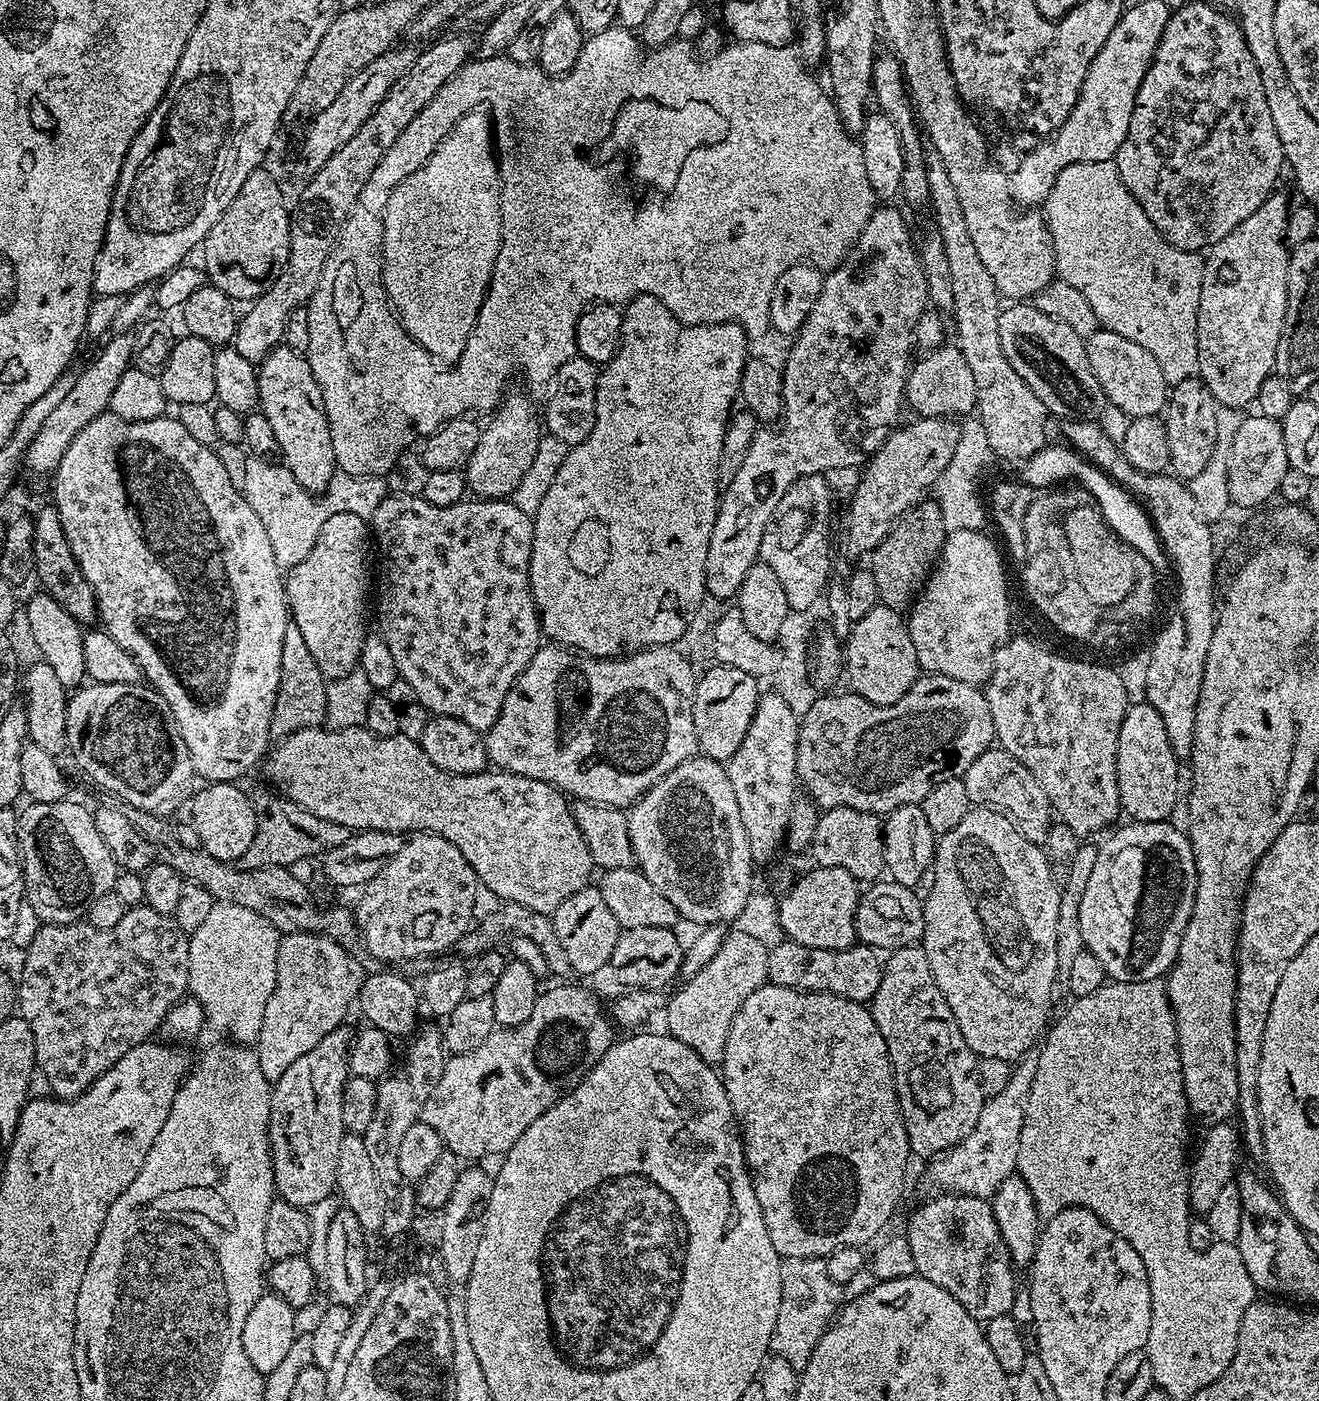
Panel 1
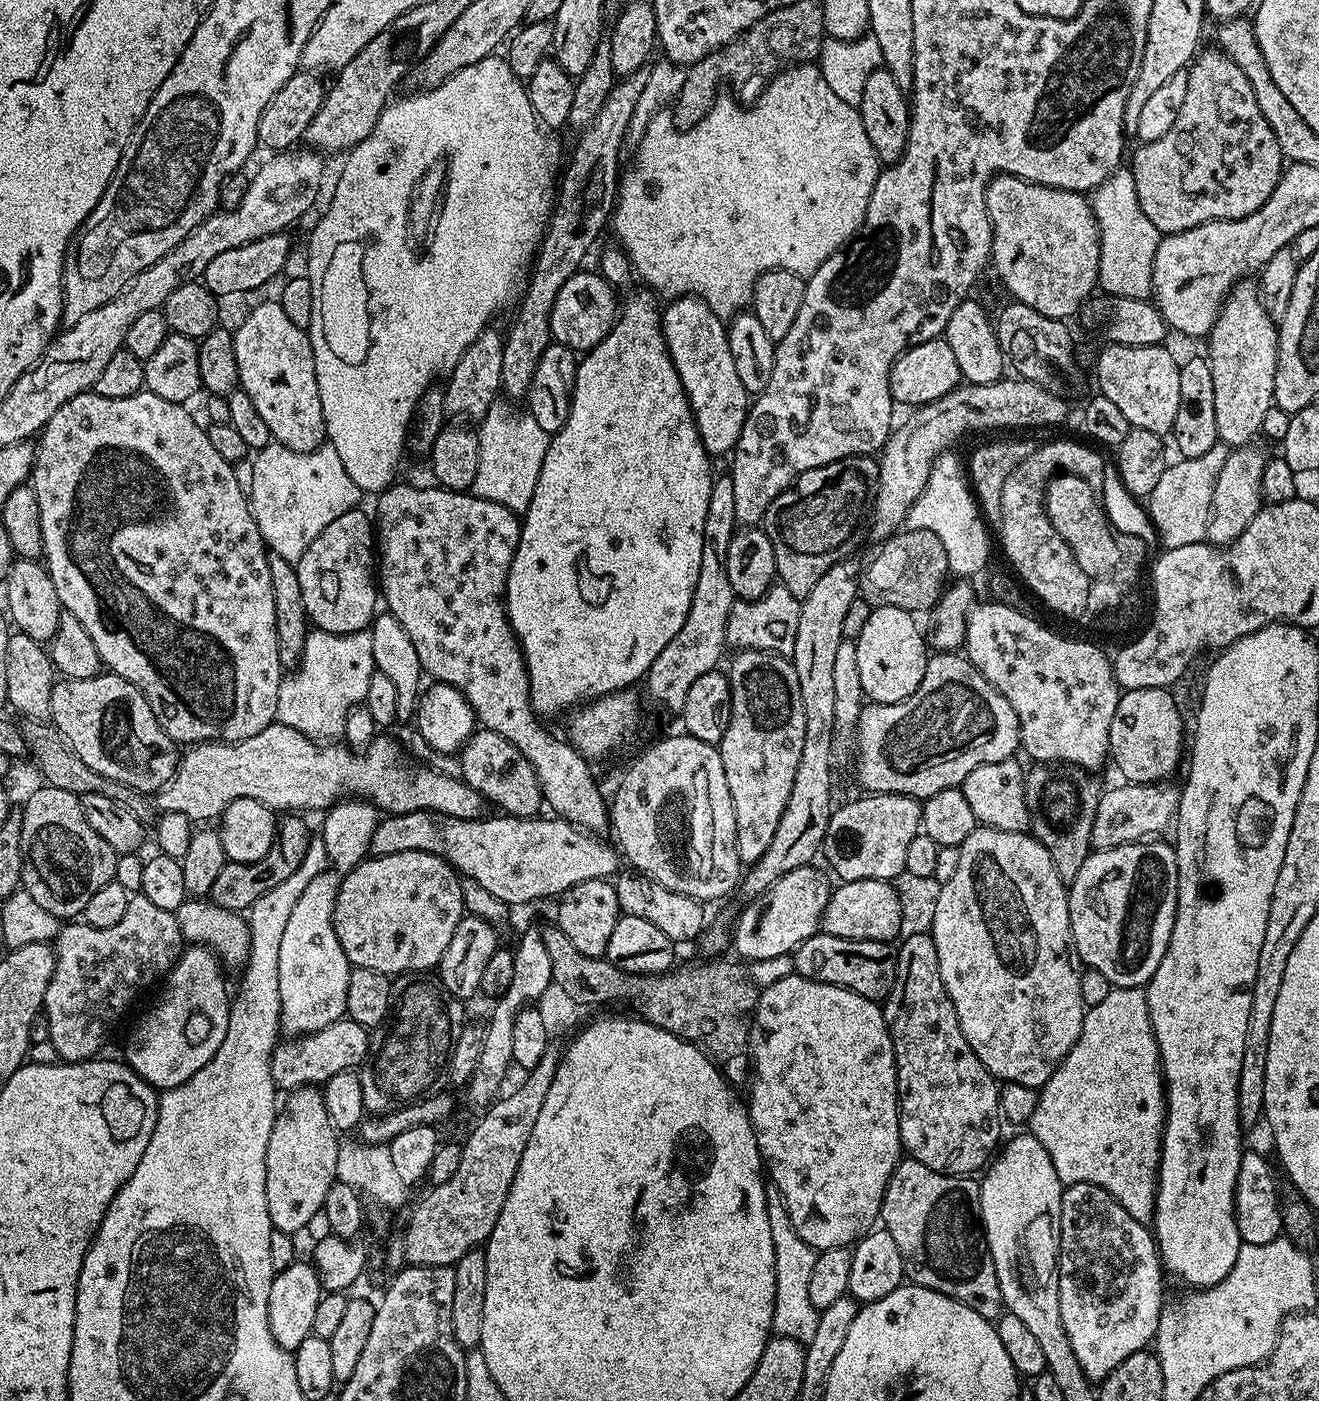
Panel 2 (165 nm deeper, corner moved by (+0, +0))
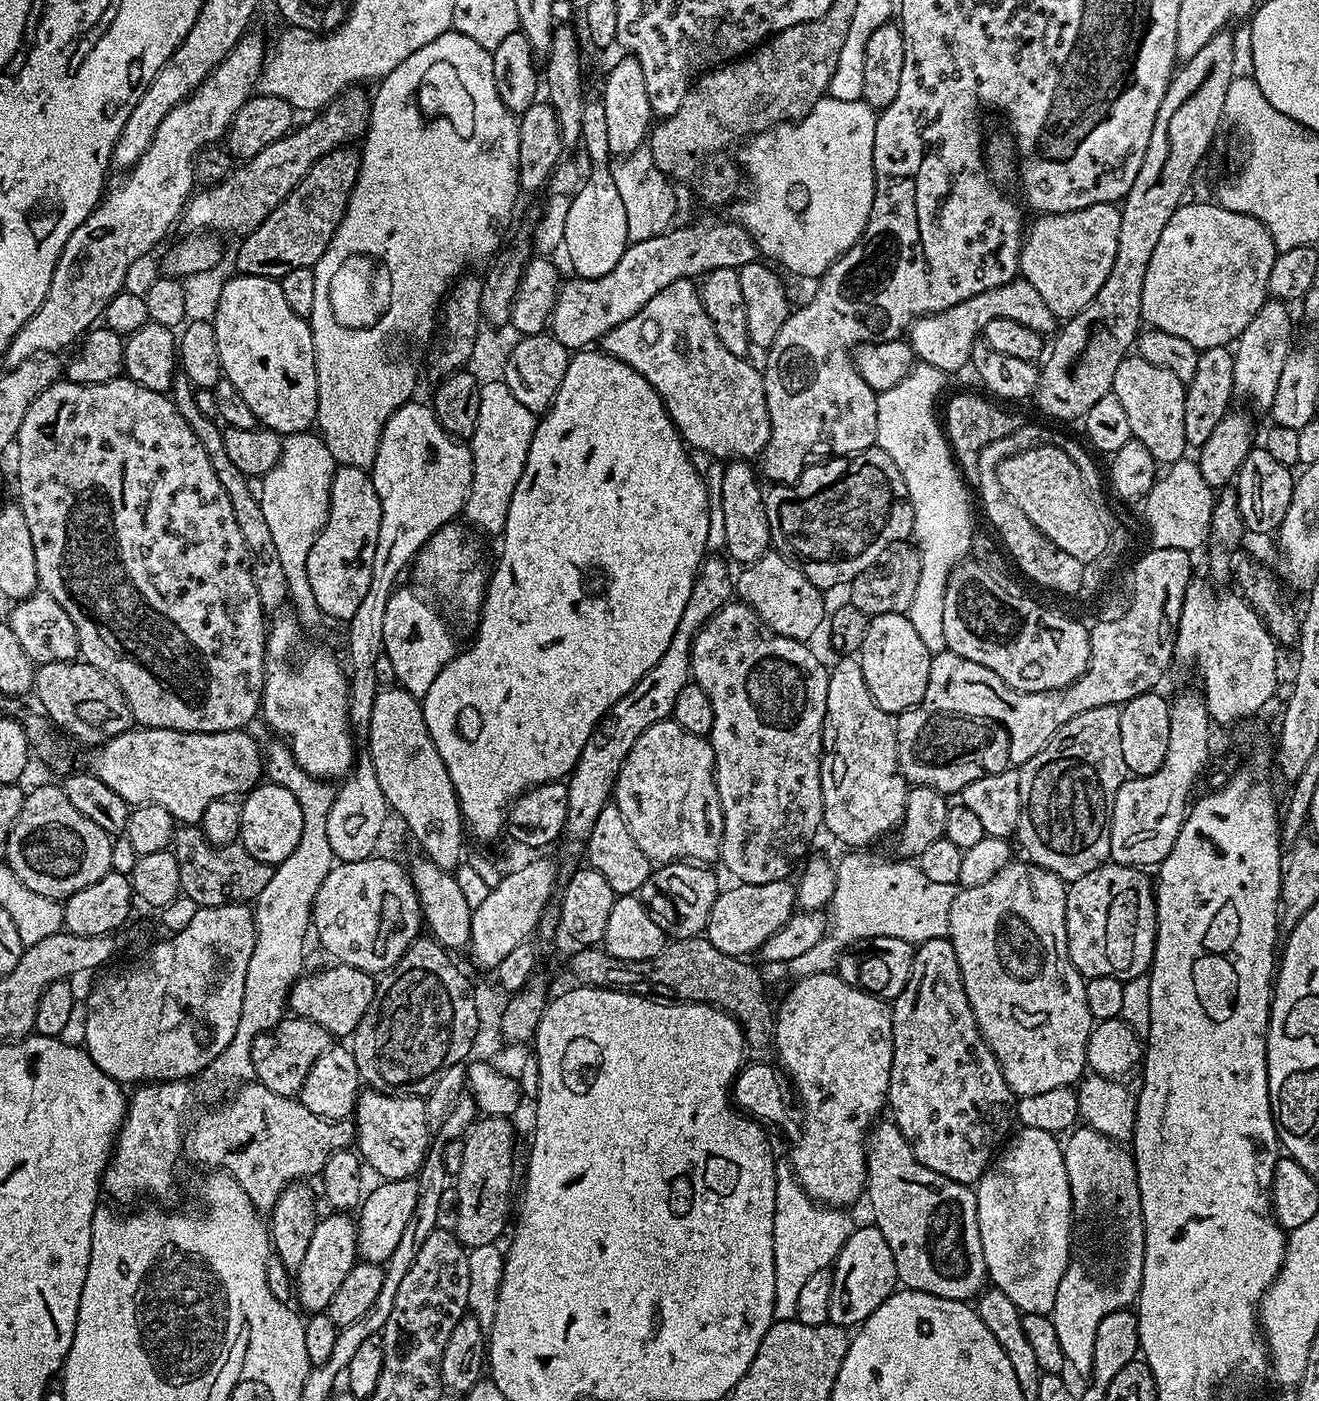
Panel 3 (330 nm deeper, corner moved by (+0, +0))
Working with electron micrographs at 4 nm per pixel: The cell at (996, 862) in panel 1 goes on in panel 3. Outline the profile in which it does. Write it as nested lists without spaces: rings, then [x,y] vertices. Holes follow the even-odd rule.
[[[1016,858],[997,870],[994,878],[982,882],[980,886],[960,888],[954,902],[950,906],[950,926],[948,927],[948,941],[954,946],[954,954],[958,954],[958,966],[962,974],[962,986],[966,990],[966,998],[972,1007],[974,1018],[978,1022],[978,1030],[992,1052],[992,1059],[998,1062],[1006,1082],[1010,1086],[1013,1097],[1019,1098],[1030,1094],[1042,1094],[1045,1090],[1058,1090],[1075,1085],[1085,1075],[1088,1068],[1088,1039],[1094,1027],[1090,1014],[1090,1006],[1086,1006],[1085,977],[1070,962],[1068,953],[1068,935],[1066,934],[1066,898],[1068,890],[1066,882],[1058,878],[1050,870],[1040,868],[1024,858]]]

